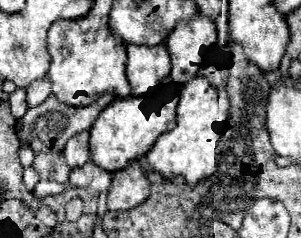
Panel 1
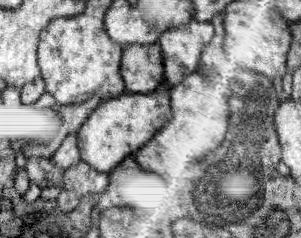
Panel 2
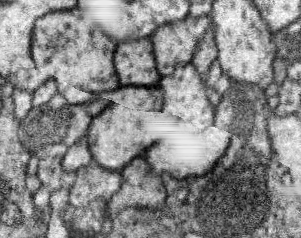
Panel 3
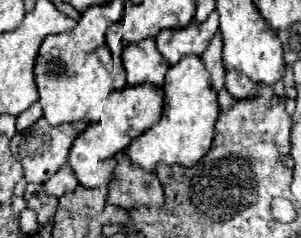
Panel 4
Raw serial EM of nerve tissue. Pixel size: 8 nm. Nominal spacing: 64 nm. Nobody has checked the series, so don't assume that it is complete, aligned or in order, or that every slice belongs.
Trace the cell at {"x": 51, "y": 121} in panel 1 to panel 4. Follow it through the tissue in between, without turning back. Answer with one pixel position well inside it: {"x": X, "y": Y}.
{"x": 48, "y": 146}

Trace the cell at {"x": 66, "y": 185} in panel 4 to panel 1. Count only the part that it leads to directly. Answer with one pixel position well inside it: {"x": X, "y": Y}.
{"x": 77, "y": 153}

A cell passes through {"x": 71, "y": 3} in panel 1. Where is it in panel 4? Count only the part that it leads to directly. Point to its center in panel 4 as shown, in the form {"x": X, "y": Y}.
{"x": 9, "y": 85}

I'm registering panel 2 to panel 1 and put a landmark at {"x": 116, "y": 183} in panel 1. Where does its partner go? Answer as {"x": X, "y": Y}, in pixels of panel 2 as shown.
{"x": 111, "y": 177}

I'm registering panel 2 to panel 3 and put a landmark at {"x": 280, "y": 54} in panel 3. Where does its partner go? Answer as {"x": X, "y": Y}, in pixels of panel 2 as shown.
{"x": 293, "y": 50}

